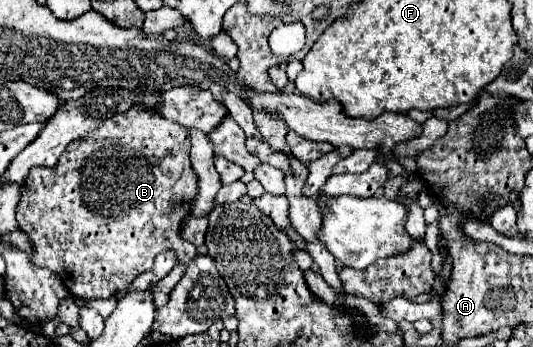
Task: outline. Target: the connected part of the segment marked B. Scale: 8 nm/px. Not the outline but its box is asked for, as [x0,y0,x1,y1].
[16,108,198,300]

